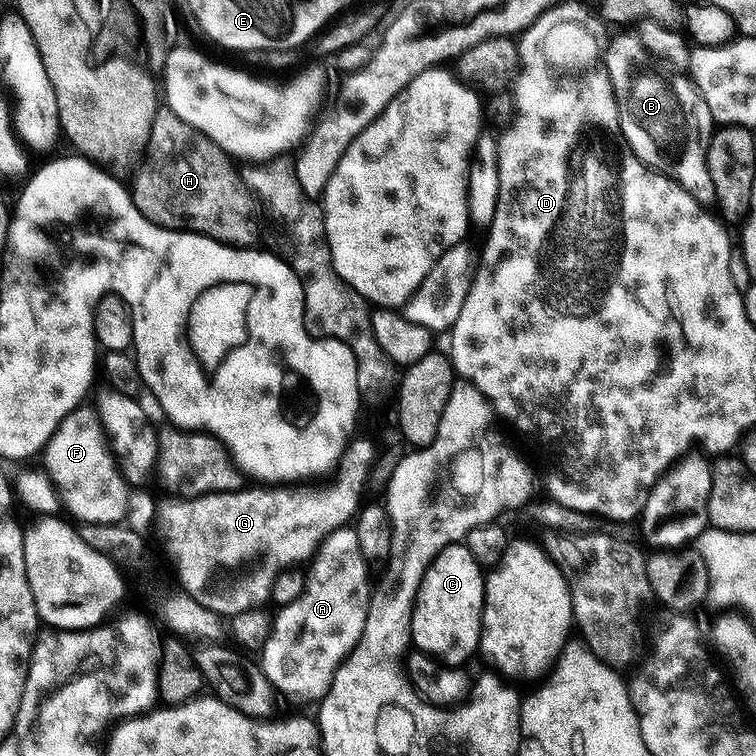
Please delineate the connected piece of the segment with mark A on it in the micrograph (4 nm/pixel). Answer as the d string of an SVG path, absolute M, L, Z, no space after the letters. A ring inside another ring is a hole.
M353 527L332 531L320 543L305 571L300 595L283 605L273 617L272 629L260 649L260 665L277 693L300 700L323 699L336 669L365 629L370 580Z

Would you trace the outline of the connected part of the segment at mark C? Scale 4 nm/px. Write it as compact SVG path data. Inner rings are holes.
M462 542L446 546L430 562L412 607L412 644L421 652L453 666L463 665L480 647L486 576Z

